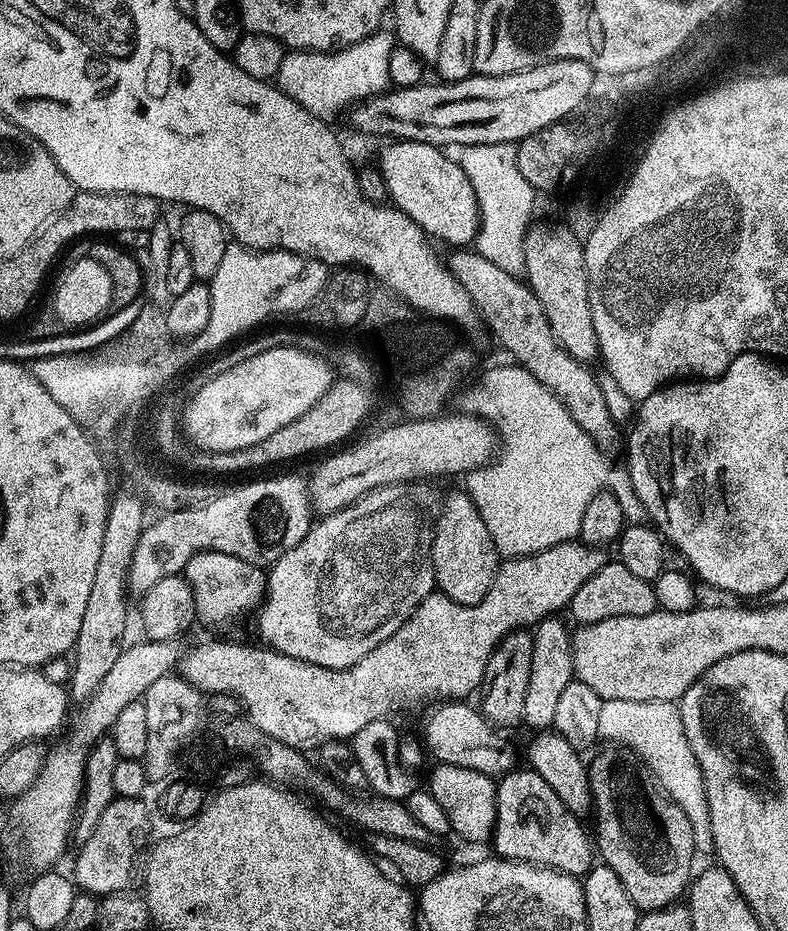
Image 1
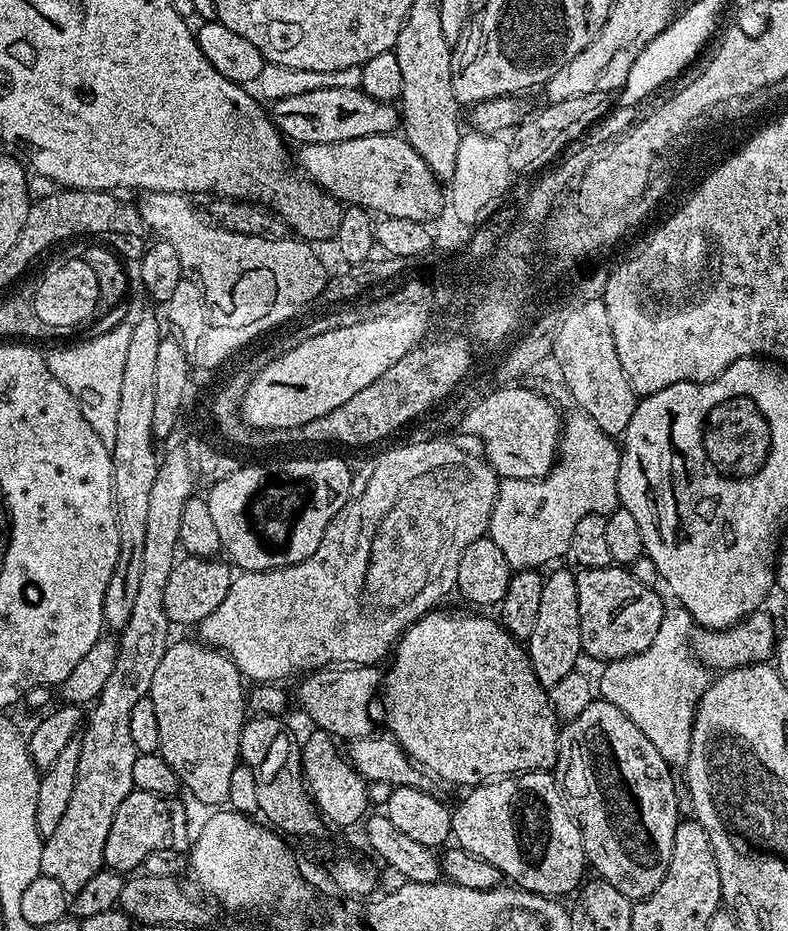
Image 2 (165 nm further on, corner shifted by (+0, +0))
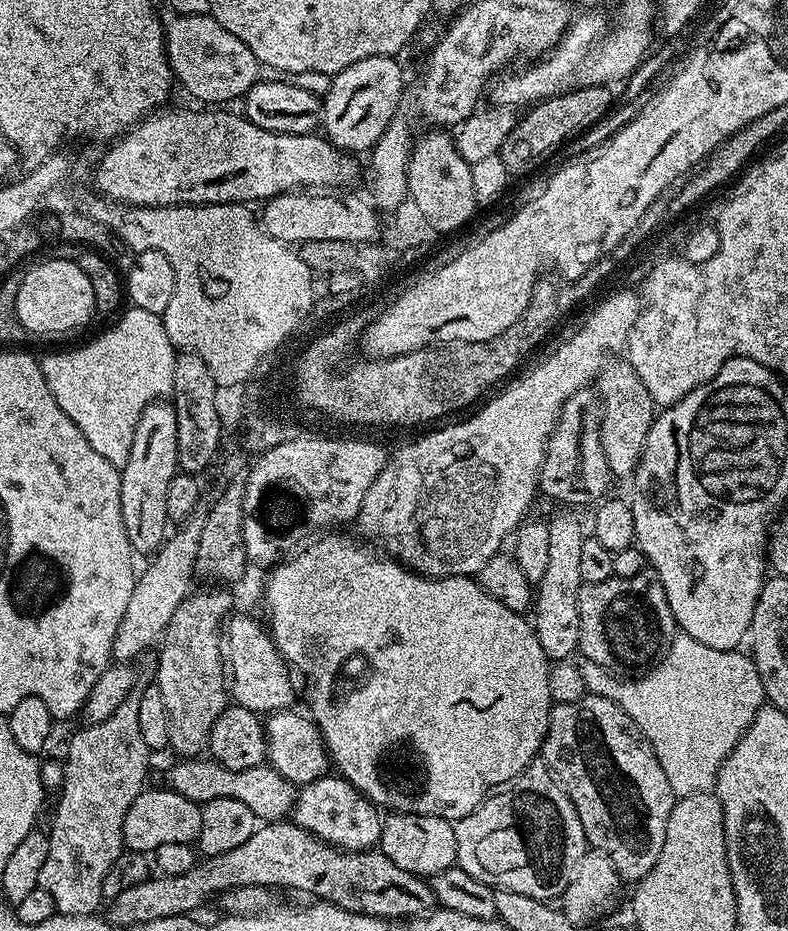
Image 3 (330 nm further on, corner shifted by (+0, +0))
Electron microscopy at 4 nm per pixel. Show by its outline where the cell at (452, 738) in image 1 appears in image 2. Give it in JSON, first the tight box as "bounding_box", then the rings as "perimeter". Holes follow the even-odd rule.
{"bounding_box":[296,666,382,742],"perimeter":[[[344,666],[339,670],[309,672],[297,690],[296,696],[304,712],[315,727],[333,738],[347,742],[359,736],[373,735],[372,699],[377,699],[382,688],[382,672],[376,666]]]}

